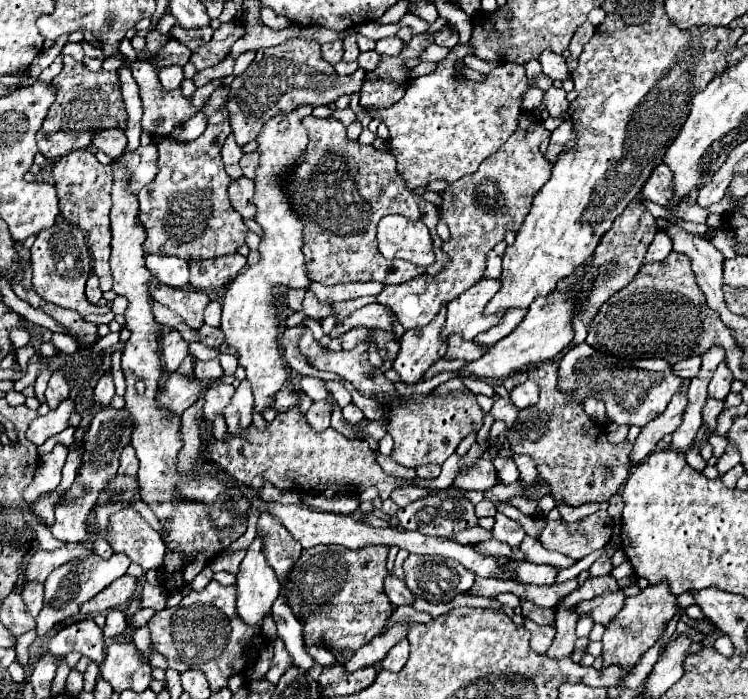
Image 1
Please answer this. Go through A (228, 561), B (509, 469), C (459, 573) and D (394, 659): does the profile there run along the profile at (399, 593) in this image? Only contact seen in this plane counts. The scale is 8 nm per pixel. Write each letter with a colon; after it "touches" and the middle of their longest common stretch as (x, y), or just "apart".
A: apart
B: apart
C: touches (408, 589)
D: apart

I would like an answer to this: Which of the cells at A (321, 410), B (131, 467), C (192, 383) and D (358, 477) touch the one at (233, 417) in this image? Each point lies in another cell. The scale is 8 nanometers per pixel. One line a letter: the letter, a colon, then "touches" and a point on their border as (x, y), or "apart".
A: apart
B: apart
C: apart
D: touches (241, 433)

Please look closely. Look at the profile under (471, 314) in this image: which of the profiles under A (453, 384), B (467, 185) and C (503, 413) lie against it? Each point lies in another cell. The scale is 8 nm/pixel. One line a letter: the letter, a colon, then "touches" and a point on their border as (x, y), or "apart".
A: apart
B: touches (464, 290)
C: apart

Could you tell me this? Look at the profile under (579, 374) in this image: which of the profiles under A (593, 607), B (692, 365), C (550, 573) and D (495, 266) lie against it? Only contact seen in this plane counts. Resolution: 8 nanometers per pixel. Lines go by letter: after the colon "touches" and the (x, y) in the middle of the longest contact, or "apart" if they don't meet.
A: apart
B: touches (679, 376)
C: apart
D: apart

